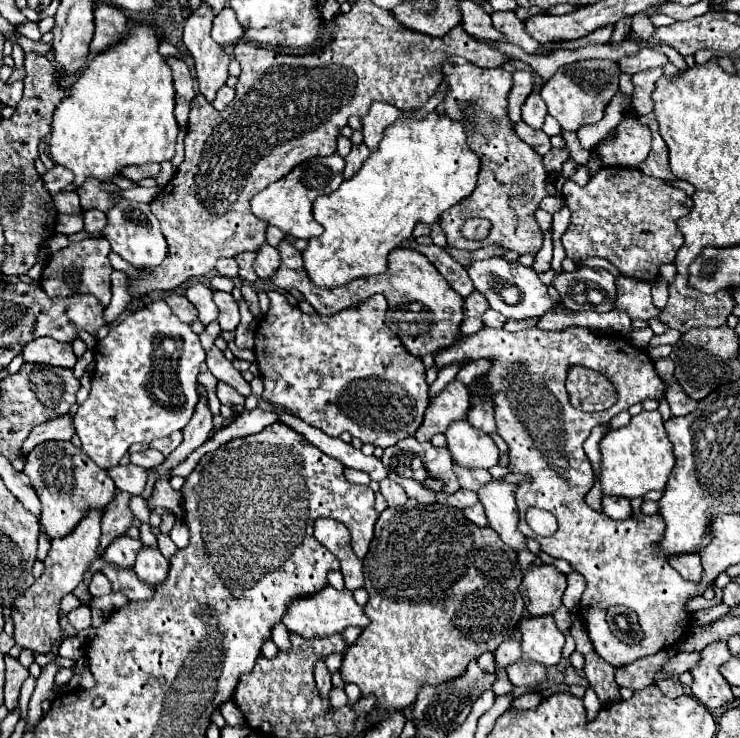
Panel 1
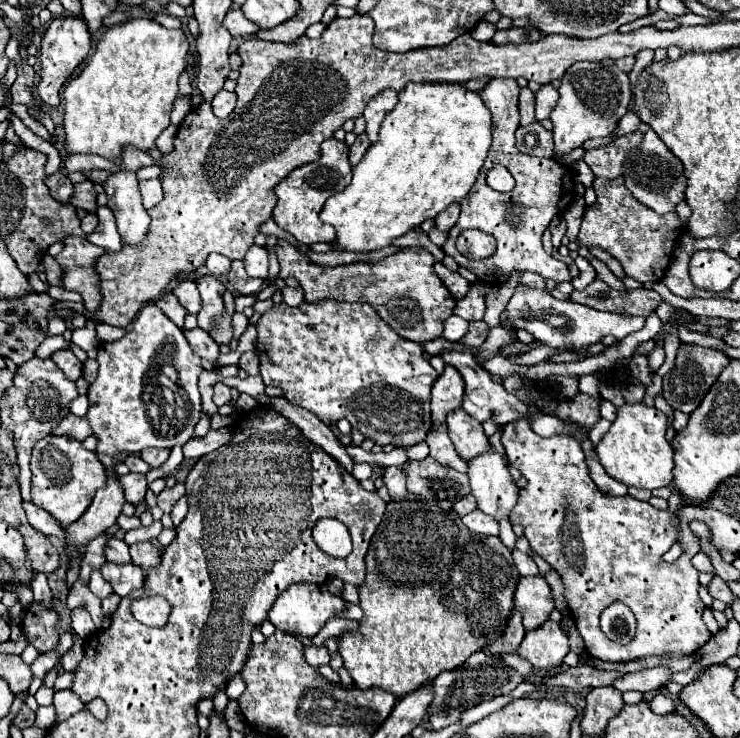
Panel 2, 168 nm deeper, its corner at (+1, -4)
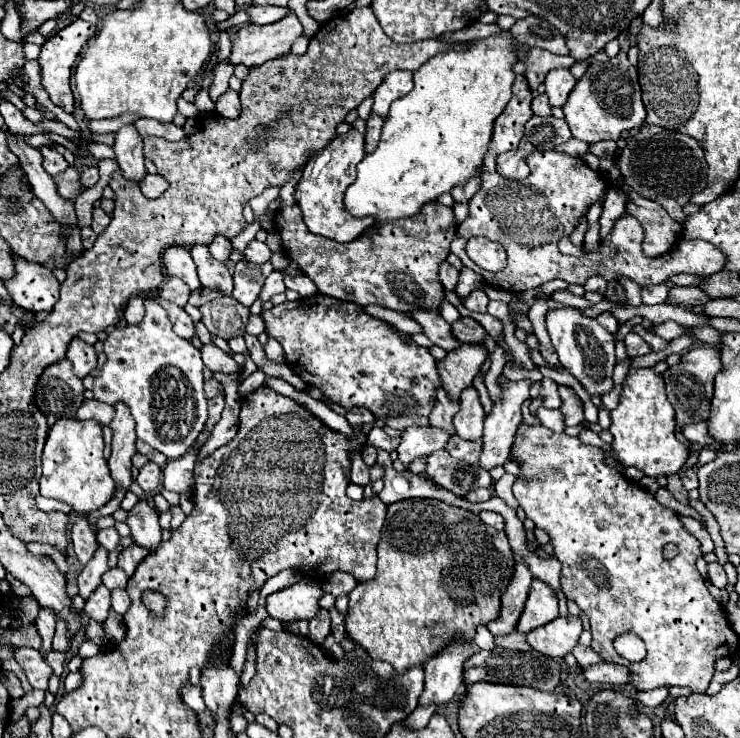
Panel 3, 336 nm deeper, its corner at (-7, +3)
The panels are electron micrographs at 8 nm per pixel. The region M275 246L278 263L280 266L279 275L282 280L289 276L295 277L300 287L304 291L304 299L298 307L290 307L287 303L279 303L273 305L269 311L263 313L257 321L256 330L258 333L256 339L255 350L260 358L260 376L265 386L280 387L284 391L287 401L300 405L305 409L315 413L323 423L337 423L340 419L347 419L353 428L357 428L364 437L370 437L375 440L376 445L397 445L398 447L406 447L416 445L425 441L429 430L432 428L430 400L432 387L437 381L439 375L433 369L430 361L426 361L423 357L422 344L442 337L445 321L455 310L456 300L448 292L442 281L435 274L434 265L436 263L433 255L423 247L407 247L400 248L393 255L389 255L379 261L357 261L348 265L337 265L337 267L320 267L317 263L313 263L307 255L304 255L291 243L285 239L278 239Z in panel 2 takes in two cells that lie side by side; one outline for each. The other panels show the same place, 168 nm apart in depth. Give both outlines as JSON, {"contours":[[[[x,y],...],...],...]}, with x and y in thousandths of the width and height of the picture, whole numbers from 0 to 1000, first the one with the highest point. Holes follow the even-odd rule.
{"contours":[[[[385,324],[372,333],[381,379],[399,375],[418,411],[434,407],[496,411],[536,454],[572,466],[597,457],[601,435],[615,420],[616,407],[588,371],[585,346],[572,335],[541,336],[512,354],[482,354],[455,362],[432,362]]],[[[434,407],[418,411],[409,408],[403,416],[392,416],[388,411],[377,411],[369,413],[364,421],[355,424],[353,431],[347,435],[346,447],[349,451],[346,459],[345,474],[351,485],[351,509],[358,523],[378,524],[384,530],[388,543],[405,549],[412,554],[426,560],[436,573],[446,575],[455,573],[459,568],[469,568],[477,580],[482,580],[492,592],[500,592],[507,596],[508,603],[536,603],[538,606],[549,606],[562,603],[574,598],[580,583],[584,580],[581,542],[584,534],[584,524],[591,516],[593,508],[585,500],[581,489],[576,489],[572,484],[570,466],[562,466],[559,462],[541,457],[520,439],[518,432],[512,431],[512,425],[493,411],[480,409],[459,409],[451,407]]]]}

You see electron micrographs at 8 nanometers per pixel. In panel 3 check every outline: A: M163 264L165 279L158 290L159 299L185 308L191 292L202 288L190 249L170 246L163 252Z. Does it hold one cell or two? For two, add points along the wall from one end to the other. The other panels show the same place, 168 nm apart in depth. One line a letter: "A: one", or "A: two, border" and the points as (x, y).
A: two, border (165, 276), (178, 277), (191, 291)

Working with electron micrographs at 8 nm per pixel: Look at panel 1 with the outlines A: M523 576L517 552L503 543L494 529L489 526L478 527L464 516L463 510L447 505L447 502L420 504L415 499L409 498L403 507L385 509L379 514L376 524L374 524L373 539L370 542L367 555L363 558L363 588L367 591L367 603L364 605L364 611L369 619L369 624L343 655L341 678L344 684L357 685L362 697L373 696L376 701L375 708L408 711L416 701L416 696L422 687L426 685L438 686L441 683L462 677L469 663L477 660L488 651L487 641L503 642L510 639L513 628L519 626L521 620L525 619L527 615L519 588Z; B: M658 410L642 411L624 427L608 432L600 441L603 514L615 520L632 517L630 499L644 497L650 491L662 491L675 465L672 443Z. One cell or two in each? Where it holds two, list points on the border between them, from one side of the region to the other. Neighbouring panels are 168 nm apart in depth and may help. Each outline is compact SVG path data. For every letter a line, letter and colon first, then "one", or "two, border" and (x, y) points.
A: one
B: two, border (603, 497), (624, 496), (629, 500)

